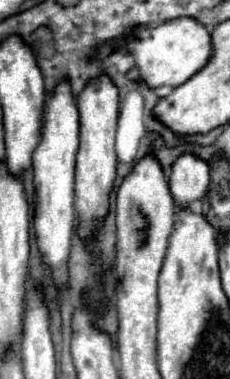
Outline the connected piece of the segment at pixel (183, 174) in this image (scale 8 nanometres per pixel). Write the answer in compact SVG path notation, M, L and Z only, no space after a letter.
M182 154L170 168L170 192L180 208L188 208L194 200L200 200L206 194L208 184L210 166L194 154Z

